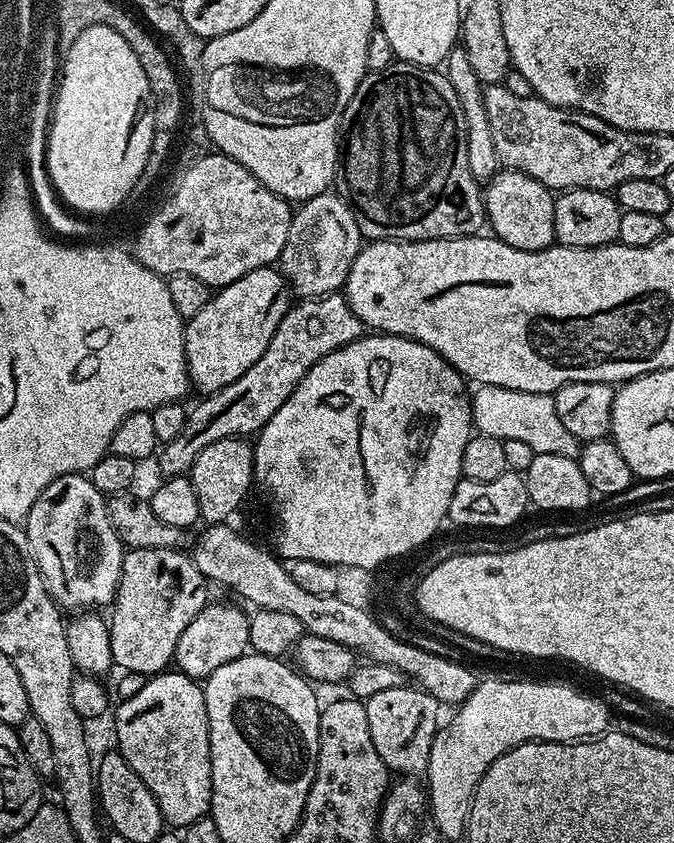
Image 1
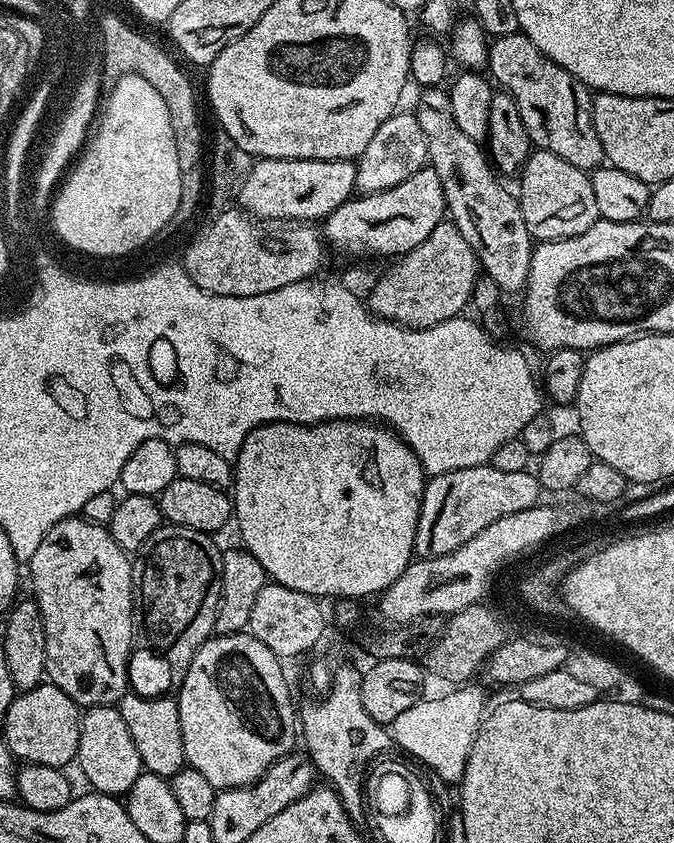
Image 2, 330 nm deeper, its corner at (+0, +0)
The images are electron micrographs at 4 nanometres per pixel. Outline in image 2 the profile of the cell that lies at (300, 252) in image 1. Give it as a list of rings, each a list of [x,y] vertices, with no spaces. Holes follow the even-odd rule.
[[[397,111],[378,126],[377,133],[370,138],[370,146],[355,161],[356,165],[356,192],[367,194],[390,190],[390,186],[398,186],[398,182],[406,182],[420,168],[429,163],[425,136],[420,128],[415,113]]]

